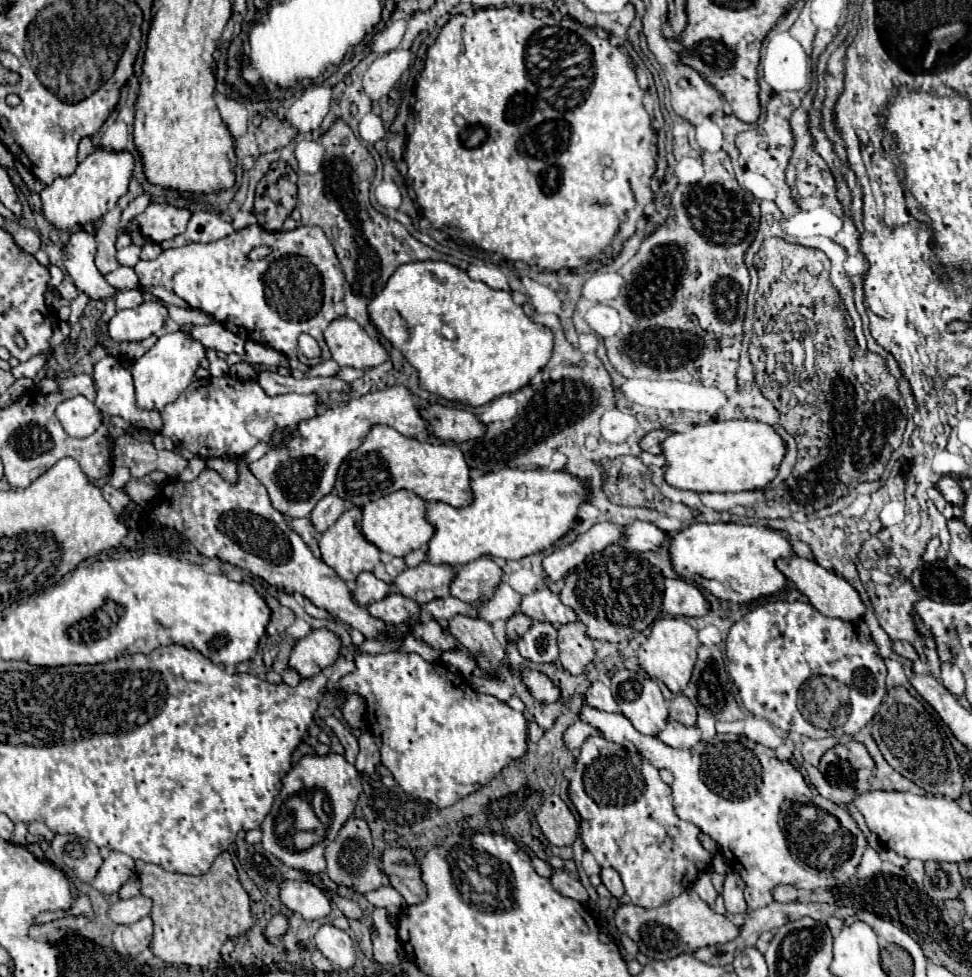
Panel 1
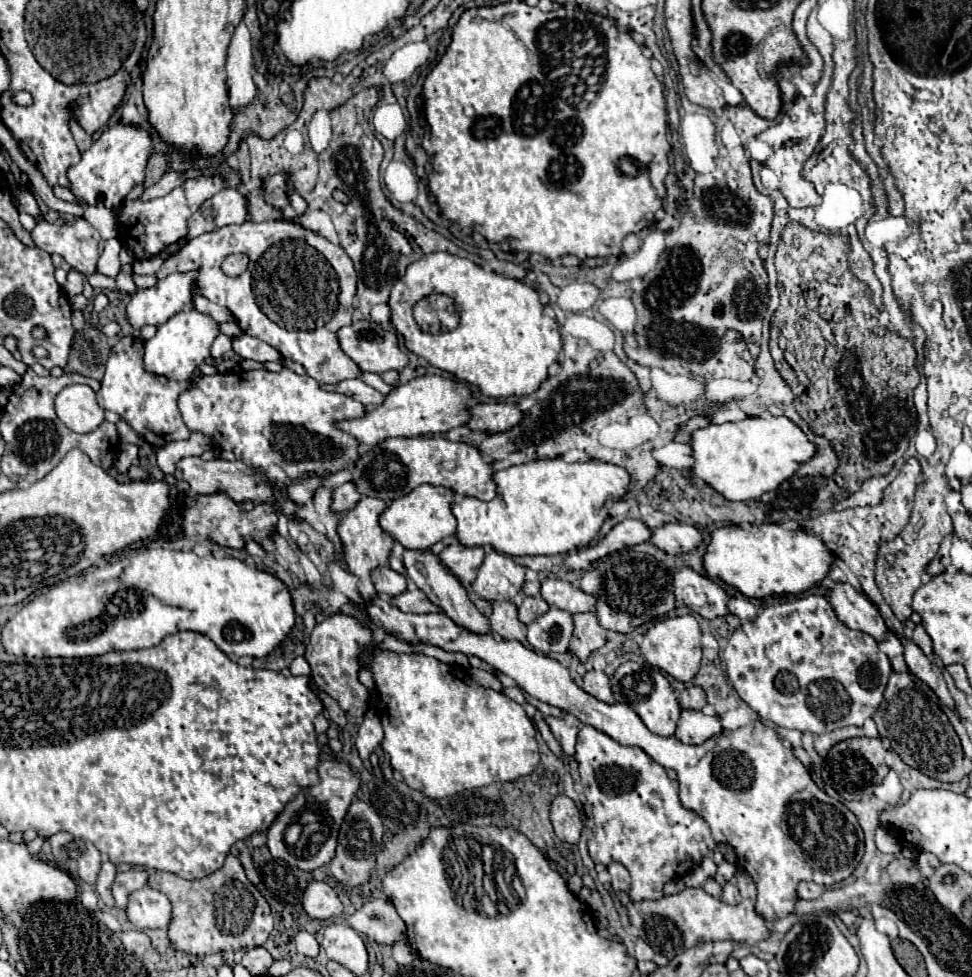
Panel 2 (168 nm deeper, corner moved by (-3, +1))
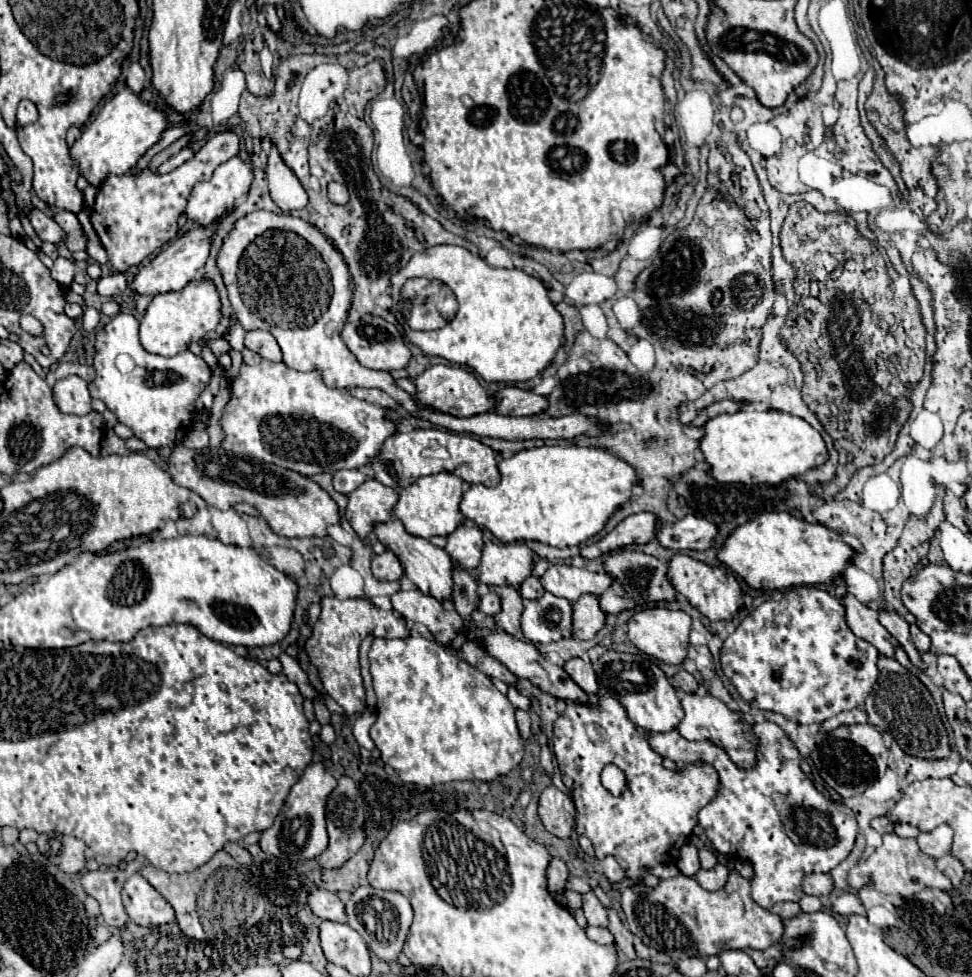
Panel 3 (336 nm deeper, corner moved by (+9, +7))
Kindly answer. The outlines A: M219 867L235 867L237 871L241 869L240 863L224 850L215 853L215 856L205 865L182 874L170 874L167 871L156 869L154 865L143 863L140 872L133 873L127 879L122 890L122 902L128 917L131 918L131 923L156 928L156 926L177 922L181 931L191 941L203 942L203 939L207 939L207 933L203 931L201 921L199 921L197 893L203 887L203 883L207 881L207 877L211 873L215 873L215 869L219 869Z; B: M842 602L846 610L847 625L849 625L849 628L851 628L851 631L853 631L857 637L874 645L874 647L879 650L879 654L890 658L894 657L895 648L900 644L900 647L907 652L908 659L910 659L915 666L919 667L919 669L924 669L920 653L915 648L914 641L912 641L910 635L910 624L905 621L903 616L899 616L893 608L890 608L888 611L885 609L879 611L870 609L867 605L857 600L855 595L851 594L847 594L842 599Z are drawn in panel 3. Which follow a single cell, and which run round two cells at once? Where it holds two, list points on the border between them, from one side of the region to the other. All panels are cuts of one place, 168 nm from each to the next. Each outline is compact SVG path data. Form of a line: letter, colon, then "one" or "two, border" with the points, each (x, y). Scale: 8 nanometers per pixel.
A: two, border (140, 871), (140, 874), (172, 907), (176, 921)
B: two, border (878, 611), (878, 621), (898, 644)

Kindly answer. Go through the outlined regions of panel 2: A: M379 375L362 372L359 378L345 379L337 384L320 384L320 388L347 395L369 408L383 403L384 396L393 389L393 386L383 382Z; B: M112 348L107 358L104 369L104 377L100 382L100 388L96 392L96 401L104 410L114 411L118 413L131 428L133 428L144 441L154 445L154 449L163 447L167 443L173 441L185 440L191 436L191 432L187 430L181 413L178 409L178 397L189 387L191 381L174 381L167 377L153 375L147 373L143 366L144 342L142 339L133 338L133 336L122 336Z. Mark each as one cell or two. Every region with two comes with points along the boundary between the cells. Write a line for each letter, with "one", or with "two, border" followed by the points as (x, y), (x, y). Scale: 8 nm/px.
A: two, border (359, 378), (372, 386), (384, 395)
B: one

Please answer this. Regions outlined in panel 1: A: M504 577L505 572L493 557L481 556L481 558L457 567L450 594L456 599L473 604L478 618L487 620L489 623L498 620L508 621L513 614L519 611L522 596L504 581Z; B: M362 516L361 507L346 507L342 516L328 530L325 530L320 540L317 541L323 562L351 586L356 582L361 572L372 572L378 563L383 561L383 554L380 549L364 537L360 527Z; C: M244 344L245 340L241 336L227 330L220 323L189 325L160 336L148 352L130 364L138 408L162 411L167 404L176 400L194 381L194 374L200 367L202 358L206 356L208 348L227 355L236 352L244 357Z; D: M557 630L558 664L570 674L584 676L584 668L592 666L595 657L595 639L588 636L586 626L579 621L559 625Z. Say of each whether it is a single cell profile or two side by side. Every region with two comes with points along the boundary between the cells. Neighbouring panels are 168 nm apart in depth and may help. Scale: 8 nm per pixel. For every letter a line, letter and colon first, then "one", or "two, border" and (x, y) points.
A: two, border (503, 579), (489, 599), (483, 600), (475, 606)
B: one
C: two, border (184, 327), (195, 338), (206, 349)
D: one

